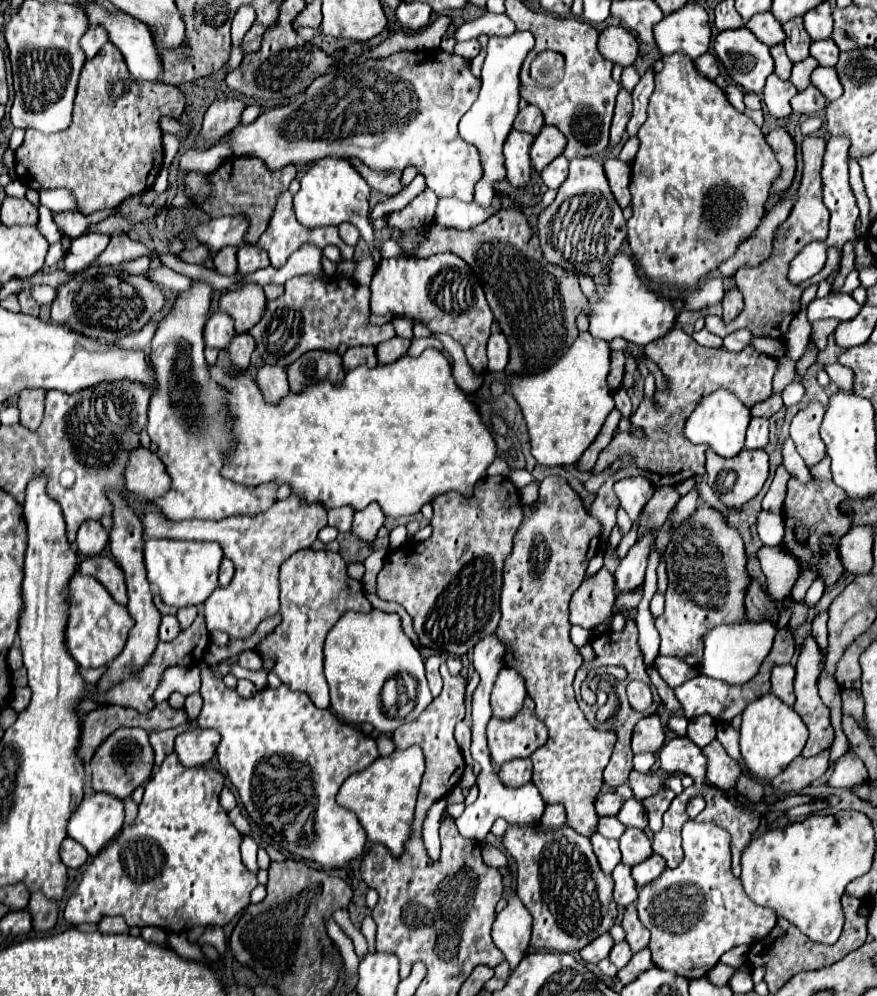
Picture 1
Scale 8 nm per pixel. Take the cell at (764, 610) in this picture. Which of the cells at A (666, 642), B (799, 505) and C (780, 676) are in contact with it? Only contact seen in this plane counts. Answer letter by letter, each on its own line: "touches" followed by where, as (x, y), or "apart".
A: touches (744, 596)
B: apart
C: apart

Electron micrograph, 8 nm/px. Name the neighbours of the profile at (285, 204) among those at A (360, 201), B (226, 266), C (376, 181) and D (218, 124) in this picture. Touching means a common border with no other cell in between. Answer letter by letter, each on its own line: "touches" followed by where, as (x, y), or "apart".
A: touches (303, 224)
B: apart
C: apart
D: apart

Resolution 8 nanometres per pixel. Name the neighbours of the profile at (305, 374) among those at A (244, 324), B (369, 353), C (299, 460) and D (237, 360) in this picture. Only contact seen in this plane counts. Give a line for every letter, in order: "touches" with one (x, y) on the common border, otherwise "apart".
A: apart
B: touches (343, 364)
C: touches (320, 380)
D: apart

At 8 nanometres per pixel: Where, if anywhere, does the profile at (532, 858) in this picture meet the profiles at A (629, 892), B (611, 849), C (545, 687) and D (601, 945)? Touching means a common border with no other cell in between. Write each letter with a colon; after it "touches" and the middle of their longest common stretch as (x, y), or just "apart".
A: touches (612, 890)
B: touches (597, 858)
C: touches (577, 831)
D: touches (592, 940)

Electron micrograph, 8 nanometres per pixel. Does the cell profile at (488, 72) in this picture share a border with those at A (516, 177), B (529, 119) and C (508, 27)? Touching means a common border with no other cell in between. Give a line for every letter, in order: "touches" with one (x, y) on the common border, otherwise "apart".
A: touches (503, 154)
B: touches (514, 118)
C: touches (501, 35)

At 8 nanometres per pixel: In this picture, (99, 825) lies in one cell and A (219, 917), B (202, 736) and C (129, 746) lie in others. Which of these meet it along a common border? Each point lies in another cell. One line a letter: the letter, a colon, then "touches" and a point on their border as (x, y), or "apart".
A: touches (108, 842)
B: apart
C: touches (109, 794)

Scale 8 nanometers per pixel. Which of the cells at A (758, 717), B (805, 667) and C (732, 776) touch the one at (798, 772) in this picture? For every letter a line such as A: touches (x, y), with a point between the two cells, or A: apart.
A: touches (785, 767)
B: touches (815, 755)
C: apart

